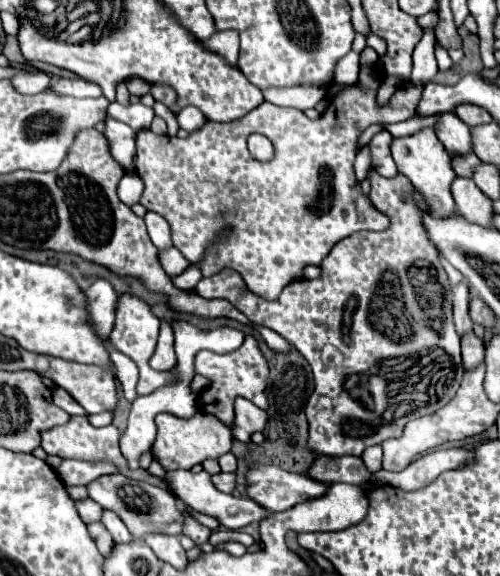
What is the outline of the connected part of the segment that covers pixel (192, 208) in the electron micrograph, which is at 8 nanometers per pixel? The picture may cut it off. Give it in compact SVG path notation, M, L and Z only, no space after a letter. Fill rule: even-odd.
M363 68L357 84L345 86L331 96L329 106L319 120L309 120L301 110L295 108L281 108L263 102L235 124L207 122L205 128L189 134L183 140L141 130L137 134L135 170L145 182L145 190L139 202L147 210L153 210L167 220L173 246L179 248L191 264L199 266L203 276L213 276L219 272L219 268L233 268L241 274L253 294L275 300L285 284L301 278L303 266L319 266L321 260L331 252L333 244L345 236L363 228L385 230L389 226L389 218L369 204L369 198L361 194L361 186L355 180L353 162L357 138L371 124L391 124L411 118L423 86L407 82L405 86L397 88L385 106L377 104L377 88L377 72L373 68ZM251 134L263 134L273 142L275 154L269 162L263 162L263 166L247 150L247 138ZM249 162L257 162L257 168L251 168ZM225 228L231 232L219 238L219 232Z

